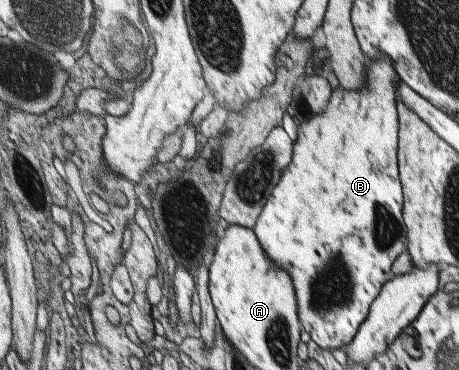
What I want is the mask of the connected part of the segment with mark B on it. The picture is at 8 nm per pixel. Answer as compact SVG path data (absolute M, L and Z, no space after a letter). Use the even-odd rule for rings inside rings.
M382 54L382 58L371 59L372 65L367 67L368 80L365 87L357 91L349 91L340 87L333 90L330 105L327 110L312 117L298 125L297 140L294 148L293 162L284 170L280 183L271 193L263 212L258 218L255 232L259 244L269 256L269 259L279 268L286 270L293 279L293 288L295 296L299 298L301 306L301 322L307 328L307 332L313 336L313 340L325 349L345 349L351 345L353 339L360 332L360 326L368 320L370 309L373 302L380 296L381 290L390 280L396 277L393 274L393 264L395 260L408 250L408 232L404 219L404 186L400 177L400 116L397 116L397 101L399 100L399 73L395 70L394 62Z

